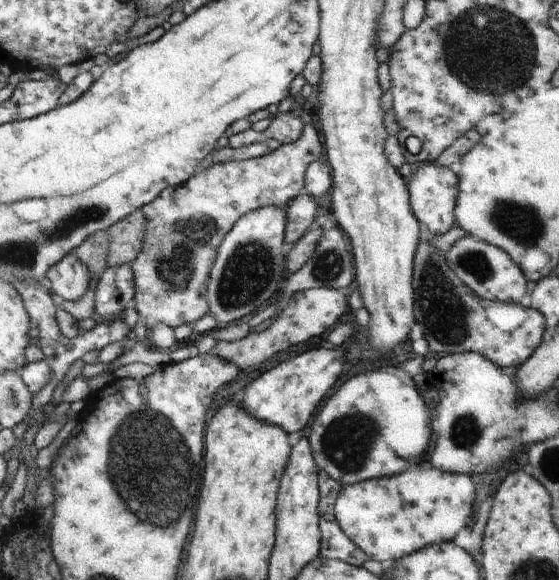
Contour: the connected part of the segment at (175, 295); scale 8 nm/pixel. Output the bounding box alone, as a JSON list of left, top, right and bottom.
[132,124,322,340]

